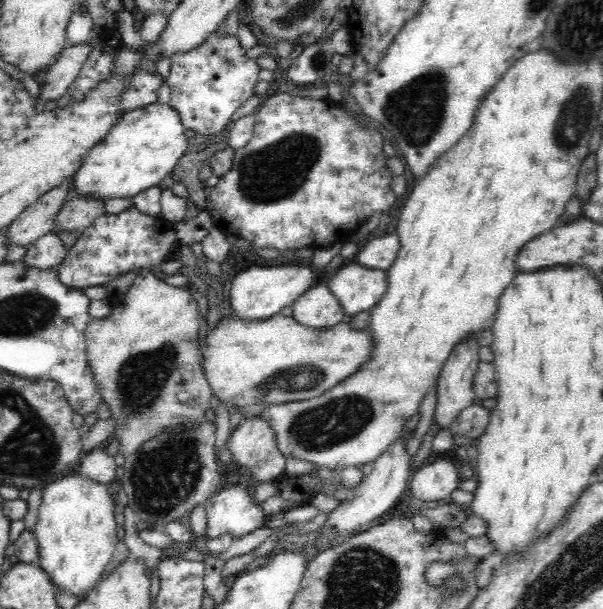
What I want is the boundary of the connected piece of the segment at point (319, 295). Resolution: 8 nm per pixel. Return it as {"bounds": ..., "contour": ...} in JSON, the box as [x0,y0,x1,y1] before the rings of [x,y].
{"bounds":[291,286,346,329],"contour":[[[312,286],[291,307],[292,318],[307,328],[327,329],[341,323],[346,315],[337,297],[327,286]]]}

